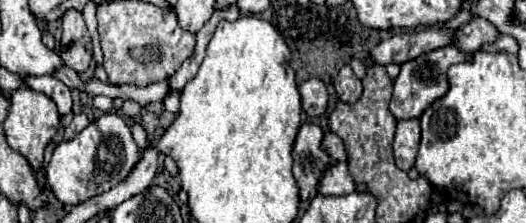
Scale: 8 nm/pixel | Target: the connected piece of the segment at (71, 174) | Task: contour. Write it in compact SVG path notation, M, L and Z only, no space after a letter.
M106 113L92 121L74 139L56 145L46 169L46 185L62 205L80 205L124 181L138 161L140 149L136 147L128 125L116 113Z

